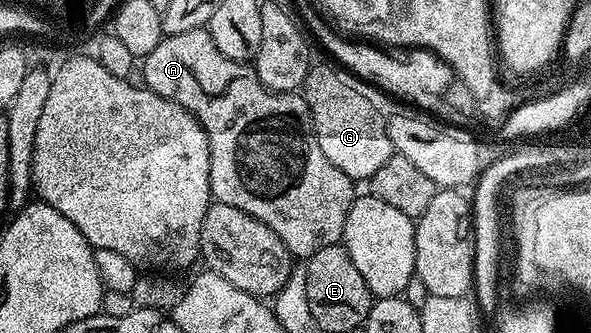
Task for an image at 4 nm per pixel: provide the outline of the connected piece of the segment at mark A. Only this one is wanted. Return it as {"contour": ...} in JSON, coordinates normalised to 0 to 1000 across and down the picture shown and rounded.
{"contour":[[[340,81],[333,90],[313,90],[313,102],[277,108],[272,126],[266,126],[266,138],[259,138],[259,150],[252,165],[240,171],[239,216],[240,204],[240,249],[247,261],[254,264],[257,276],[272,282],[272,294],[286,294],[293,306],[299,306],[299,318],[320,330],[320,342],[327,342],[327,354],[333,354],[333,366],[347,390],[347,402],[354,414],[357,583],[369,610],[381,619],[401,619],[401,631],[435,655],[435,667],[448,667],[448,679],[455,679],[455,691],[462,691],[462,703],[469,703],[469,715],[475,715],[475,727],[482,727],[482,739],[492,757],[494,772],[499,775],[528,769],[536,763],[536,751],[550,751],[550,739],[563,739],[579,724],[584,655],[591,655],[591,631],[604,598],[604,574],[601,577],[604,553],[602,544],[591,538],[584,523],[577,523],[577,511],[570,511],[570,498],[563,498],[563,486],[557,486],[557,474],[550,474],[550,459],[543,453],[543,438],[536,438],[533,381],[526,372],[523,318],[506,276],[459,276],[453,270],[435,234],[431,207],[423,189],[381,174],[381,162],[374,162],[374,150],[367,150],[367,126],[360,126],[360,114],[350,99],[349,81]]]}

